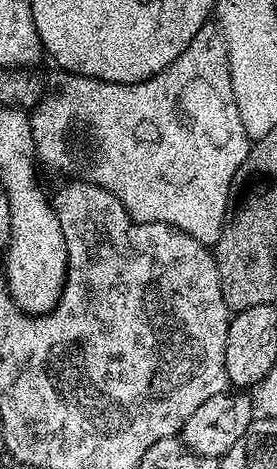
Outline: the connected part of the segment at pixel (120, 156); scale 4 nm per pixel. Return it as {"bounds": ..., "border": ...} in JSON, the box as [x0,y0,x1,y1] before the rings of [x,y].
{"bounds":[30,21,250,245],"border":[[[209,21],[202,25],[202,29],[198,29],[198,33],[194,33],[194,41],[190,41],[190,45],[186,45],[186,49],[174,62],[171,63],[162,73],[158,73],[152,79],[147,79],[144,83],[103,83],[101,79],[91,79],[85,75],[69,74],[68,79],[64,79],[57,85],[56,91],[49,90],[47,94],[41,98],[40,102],[36,104],[34,110],[31,112],[30,118],[33,129],[34,145],[36,146],[36,153],[41,164],[44,163],[48,167],[53,167],[56,171],[61,171],[62,174],[68,175],[64,177],[71,177],[76,181],[83,181],[86,183],[97,183],[102,189],[106,189],[110,193],[114,193],[114,197],[118,197],[118,201],[122,201],[122,205],[129,213],[132,214],[133,219],[137,219],[139,223],[165,223],[171,227],[176,227],[179,231],[186,232],[197,239],[199,243],[205,245],[214,245],[220,240],[220,235],[224,231],[224,224],[230,214],[230,203],[228,207],[228,194],[231,196],[234,191],[234,184],[236,181],[236,174],[238,169],[242,165],[242,161],[246,161],[248,156],[248,149],[250,146],[250,140],[246,133],[246,125],[242,123],[242,113],[238,111],[238,105],[236,104],[236,98],[234,97],[234,89],[232,88],[232,81],[230,77],[230,61],[228,60],[228,46],[224,40],[223,33],[220,32],[220,25],[215,21]]]}

